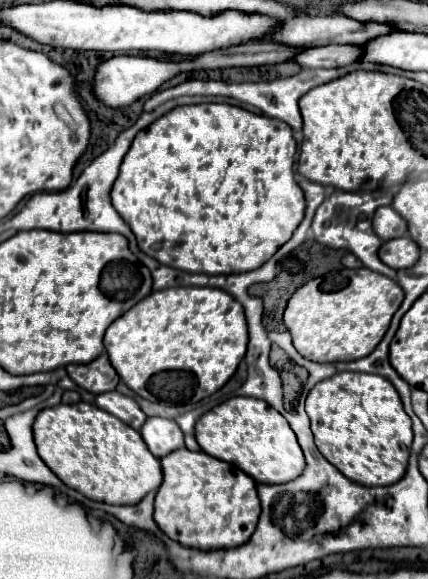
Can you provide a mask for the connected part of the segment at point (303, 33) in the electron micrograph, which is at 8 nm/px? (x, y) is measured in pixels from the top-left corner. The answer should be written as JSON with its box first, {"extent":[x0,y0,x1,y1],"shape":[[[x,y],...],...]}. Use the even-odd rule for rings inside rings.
{"extent":[272,16,396,48],"shape":[[[296,16],[292,20],[286,20],[282,28],[272,36],[272,40],[288,44],[288,46],[302,46],[302,48],[312,48],[312,46],[326,46],[326,44],[360,44],[364,46],[366,40],[354,40],[354,38],[378,38],[386,36],[388,32],[396,30],[394,26],[380,24],[380,22],[356,22],[346,16],[326,16],[326,18],[310,18],[310,16]]]}

